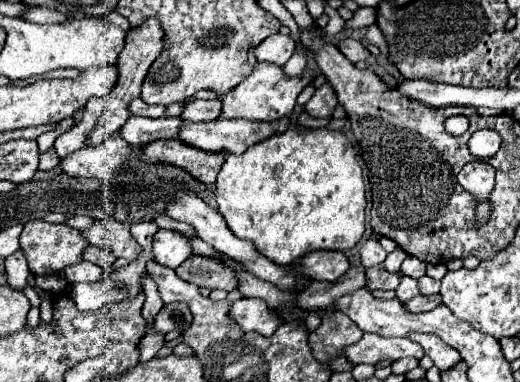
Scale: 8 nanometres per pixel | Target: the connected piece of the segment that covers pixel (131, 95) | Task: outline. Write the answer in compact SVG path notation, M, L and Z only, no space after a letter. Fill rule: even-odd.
M148 18L144 20L140 26L134 26L128 30L126 34L126 46L124 50L120 52L120 58L118 58L118 70L120 70L120 76L118 76L118 84L116 88L110 92L110 96L106 98L106 110L104 114L98 118L94 130L88 134L86 138L86 146L92 146L92 144L100 144L104 142L106 138L110 138L112 134L116 134L122 124L128 120L130 116L130 110L128 110L128 104L140 96L140 88L142 88L142 82L146 78L146 72L148 68L152 66L152 62L160 56L162 52L162 44L164 42L164 30L160 26L160 22L156 18Z

